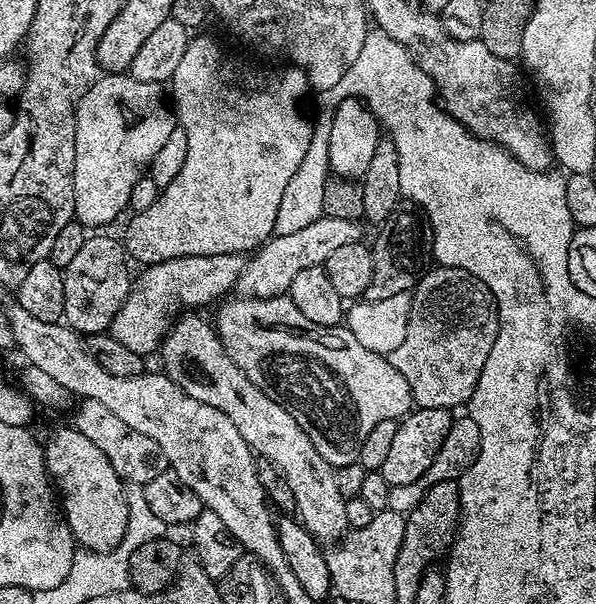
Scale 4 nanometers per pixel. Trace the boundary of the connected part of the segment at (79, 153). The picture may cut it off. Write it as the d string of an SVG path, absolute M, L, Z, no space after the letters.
M102 75L78 102L76 118L76 159L74 160L74 217L87 227L106 225L122 212L127 212L132 187L144 176L150 160L168 143L168 135L176 128L176 117L171 106L162 98L159 83L140 83L129 75Z

